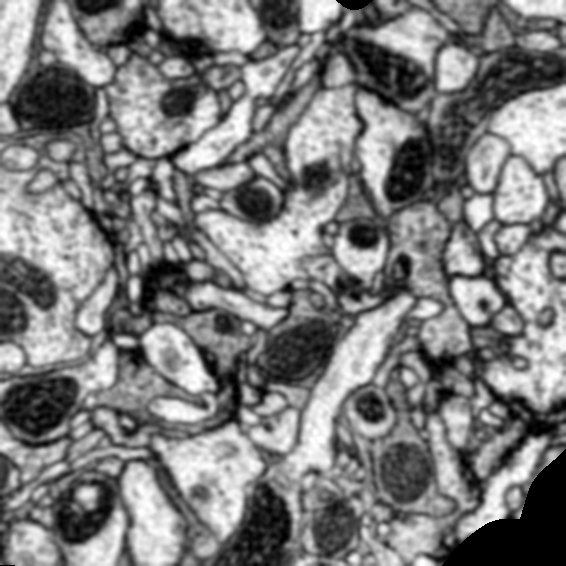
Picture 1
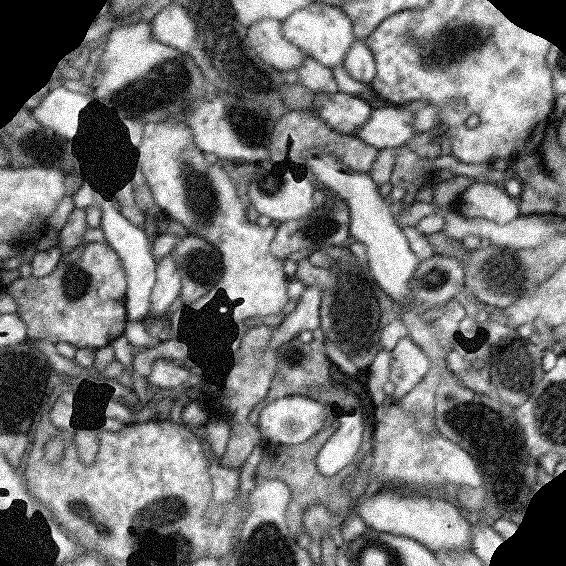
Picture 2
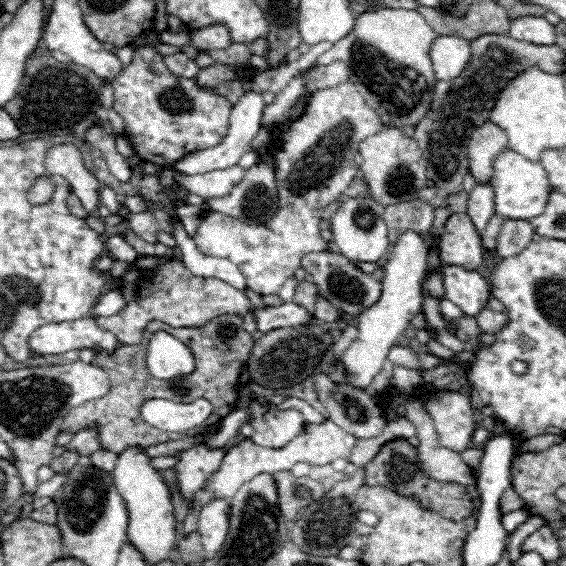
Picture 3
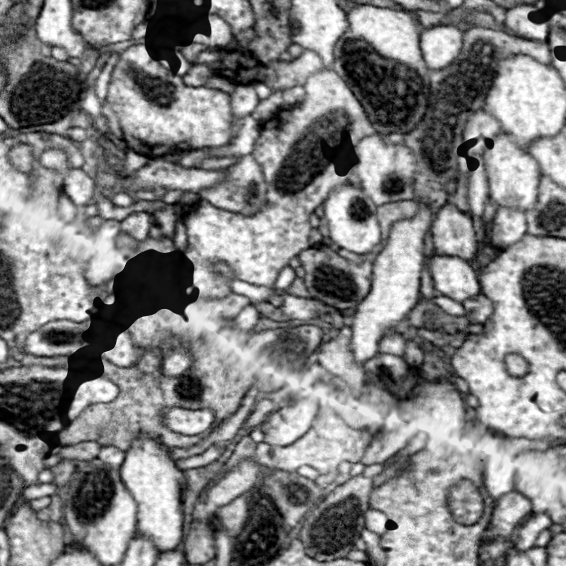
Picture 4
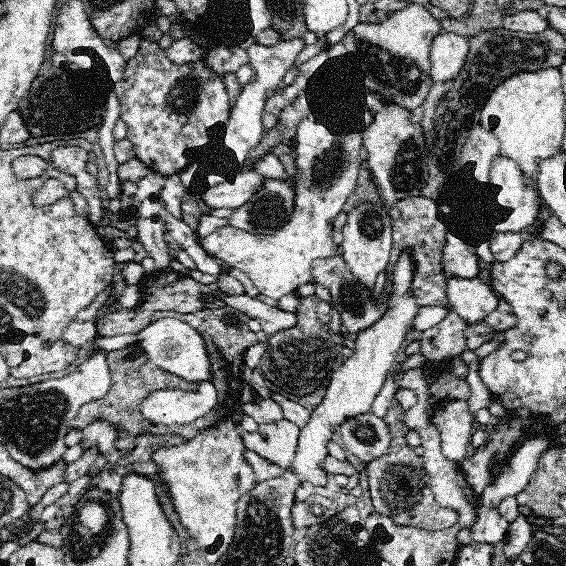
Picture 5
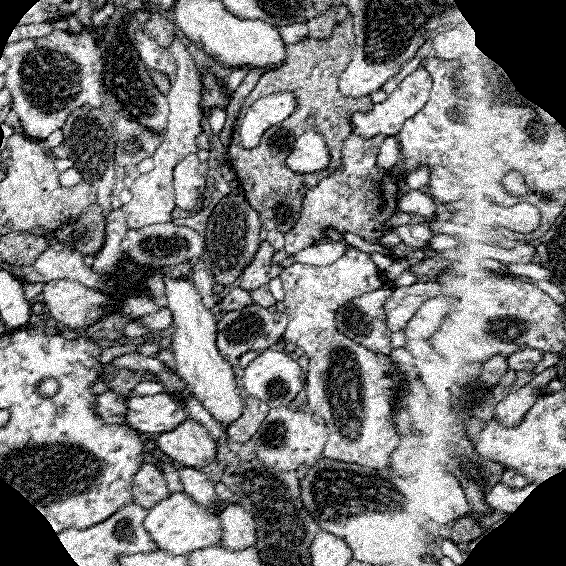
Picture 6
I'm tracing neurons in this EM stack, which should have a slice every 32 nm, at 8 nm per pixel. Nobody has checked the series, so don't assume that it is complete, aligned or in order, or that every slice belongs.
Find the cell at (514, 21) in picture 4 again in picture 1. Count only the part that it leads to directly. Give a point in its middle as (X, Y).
(536, 41)

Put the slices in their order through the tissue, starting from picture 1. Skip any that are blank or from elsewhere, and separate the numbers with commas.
1, 5, 2, 3, 6, 4

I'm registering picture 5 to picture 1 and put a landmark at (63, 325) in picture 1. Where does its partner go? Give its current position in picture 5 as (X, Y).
(51, 337)

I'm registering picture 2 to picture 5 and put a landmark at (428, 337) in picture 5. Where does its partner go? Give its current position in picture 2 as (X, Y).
(398, 180)

